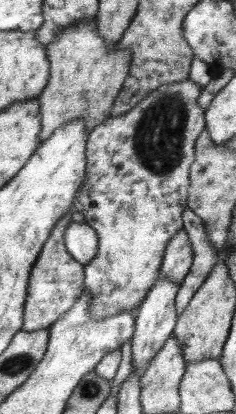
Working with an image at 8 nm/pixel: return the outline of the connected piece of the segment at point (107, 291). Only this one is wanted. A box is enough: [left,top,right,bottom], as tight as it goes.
[74,79,205,320]

